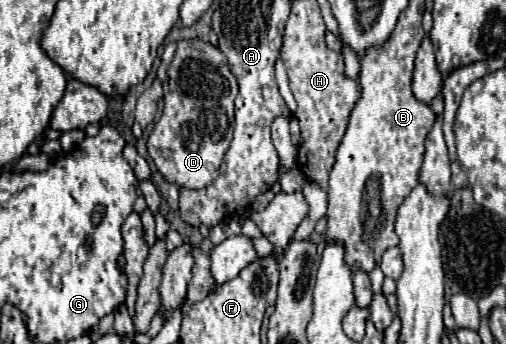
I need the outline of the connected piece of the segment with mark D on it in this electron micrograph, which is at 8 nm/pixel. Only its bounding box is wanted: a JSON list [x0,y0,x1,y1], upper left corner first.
[146,39,238,189]

